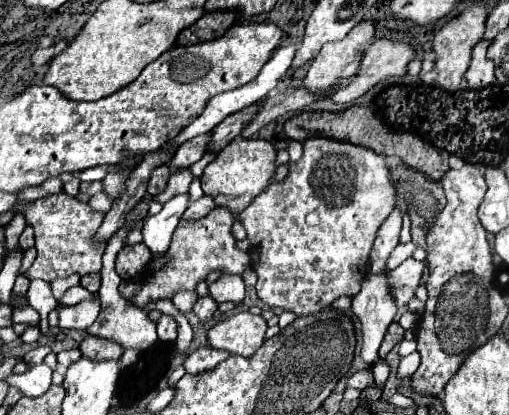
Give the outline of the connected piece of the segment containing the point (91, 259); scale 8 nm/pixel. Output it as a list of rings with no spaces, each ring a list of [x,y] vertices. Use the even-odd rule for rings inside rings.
[[[66,192],[28,202],[20,208],[20,212],[24,214],[26,224],[34,228],[34,248],[38,252],[34,264],[24,272],[28,280],[40,278],[40,280],[52,282],[54,278],[66,278],[72,274],[84,276],[84,274],[100,272],[102,254],[108,242],[92,242],[92,238],[100,228],[104,214],[94,212],[88,206],[88,202],[68,196]]]

